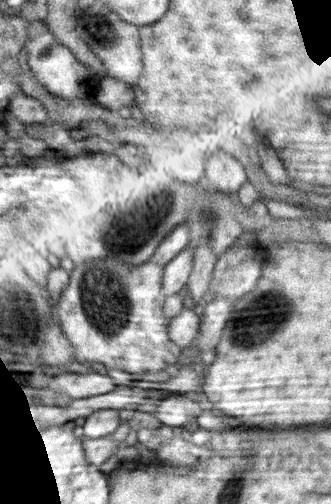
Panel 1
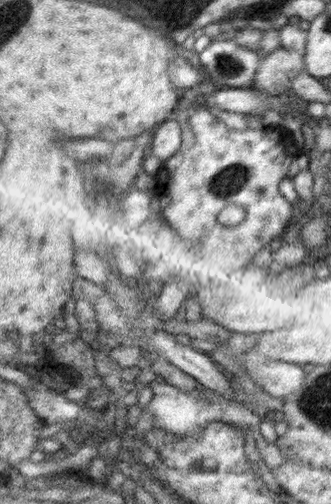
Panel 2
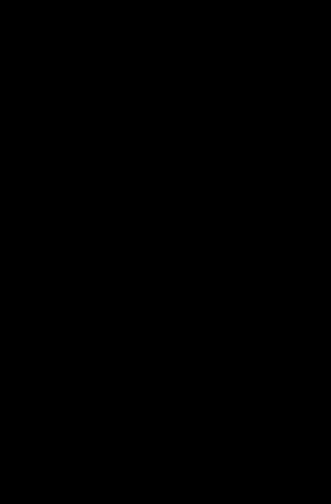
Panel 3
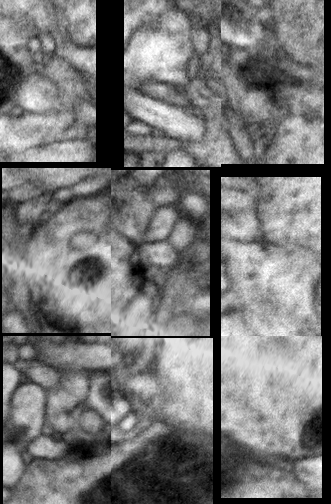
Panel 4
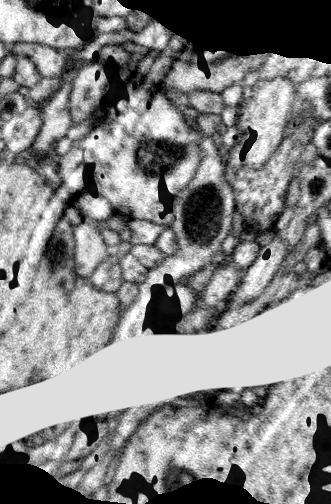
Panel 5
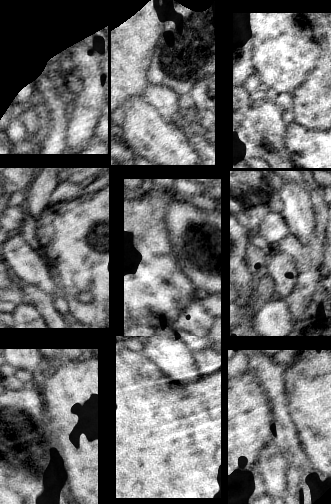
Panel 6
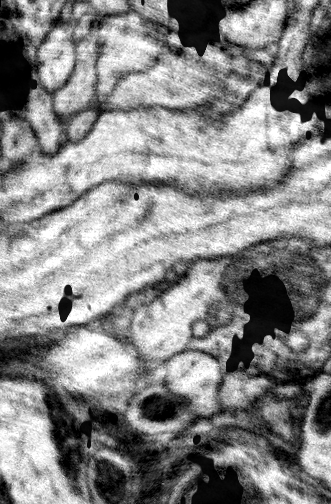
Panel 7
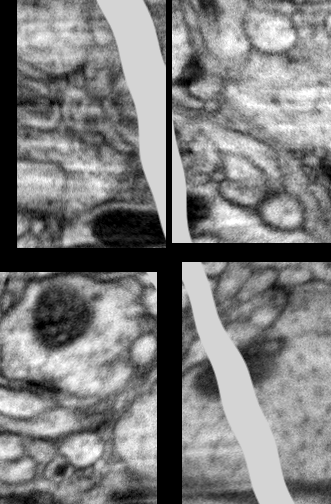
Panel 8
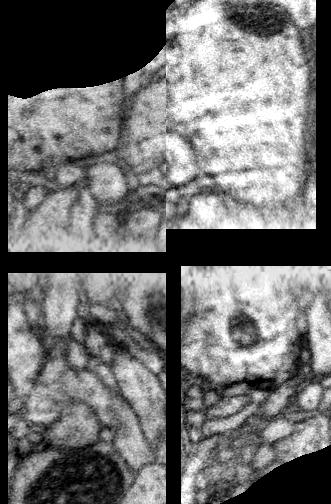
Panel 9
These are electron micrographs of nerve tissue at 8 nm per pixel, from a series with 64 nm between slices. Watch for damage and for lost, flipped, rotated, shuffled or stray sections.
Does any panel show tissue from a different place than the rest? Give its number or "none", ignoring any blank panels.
7

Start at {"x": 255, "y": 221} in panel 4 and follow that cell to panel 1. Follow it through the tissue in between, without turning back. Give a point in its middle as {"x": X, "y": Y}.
{"x": 225, "y": 171}

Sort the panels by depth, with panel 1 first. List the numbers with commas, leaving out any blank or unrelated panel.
1, 8, 5, 6, 9, 4, 2

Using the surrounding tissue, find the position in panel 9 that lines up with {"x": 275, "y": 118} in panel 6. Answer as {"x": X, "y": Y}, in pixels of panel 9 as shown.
{"x": 32, "y": 402}

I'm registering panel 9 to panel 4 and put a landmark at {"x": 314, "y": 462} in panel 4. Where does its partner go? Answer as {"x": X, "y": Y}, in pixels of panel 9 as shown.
{"x": 293, "y": 11}

